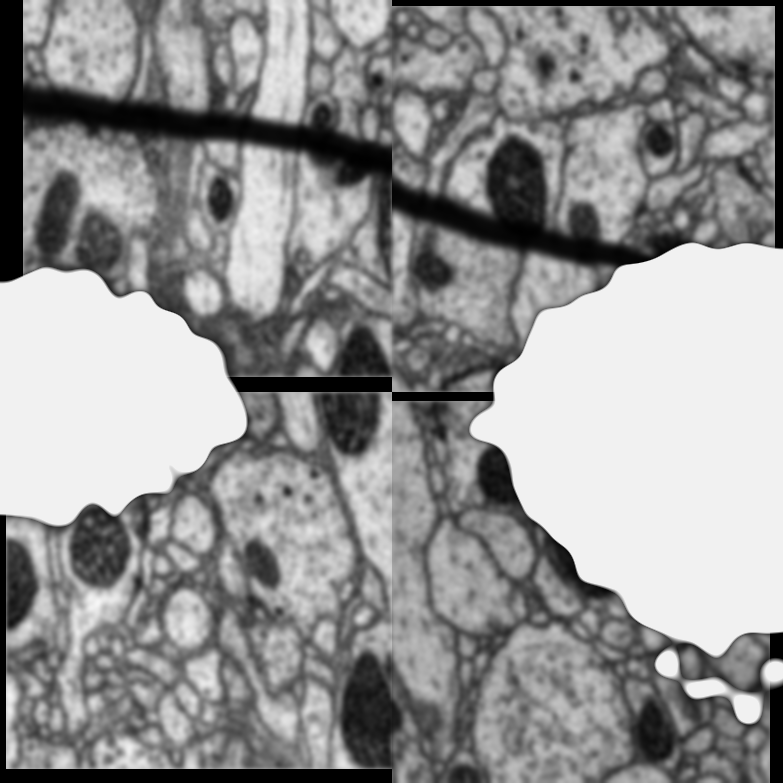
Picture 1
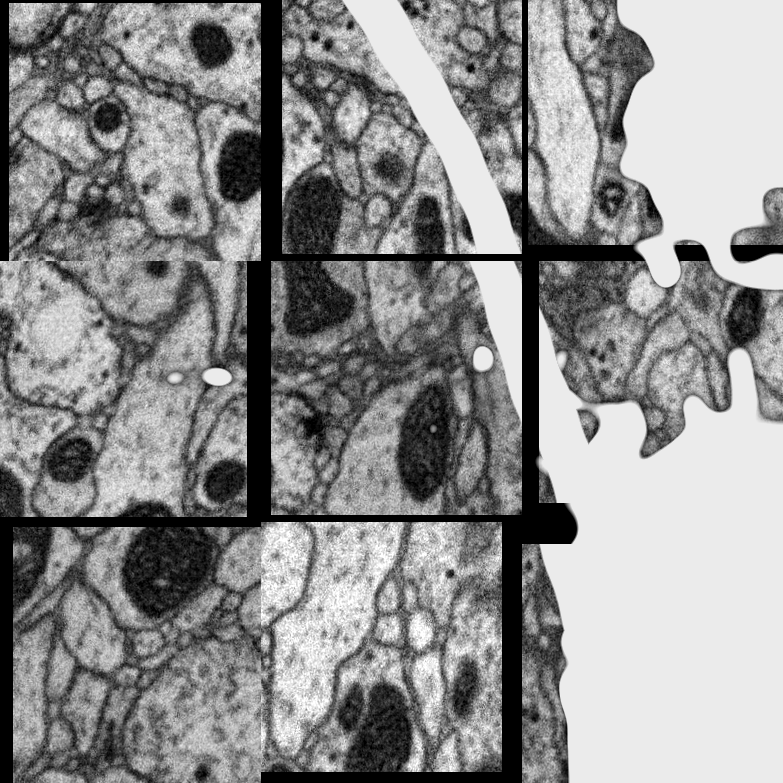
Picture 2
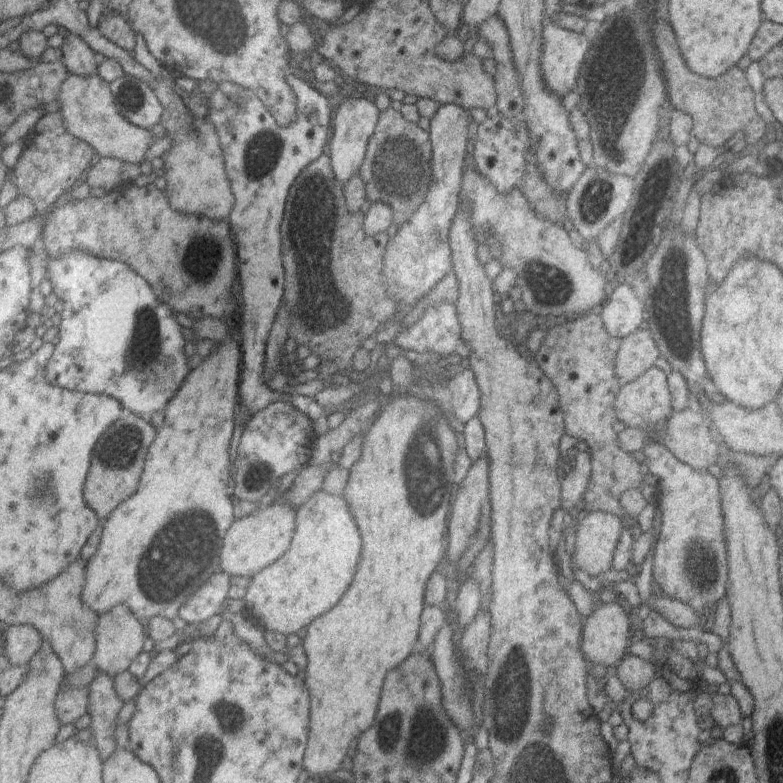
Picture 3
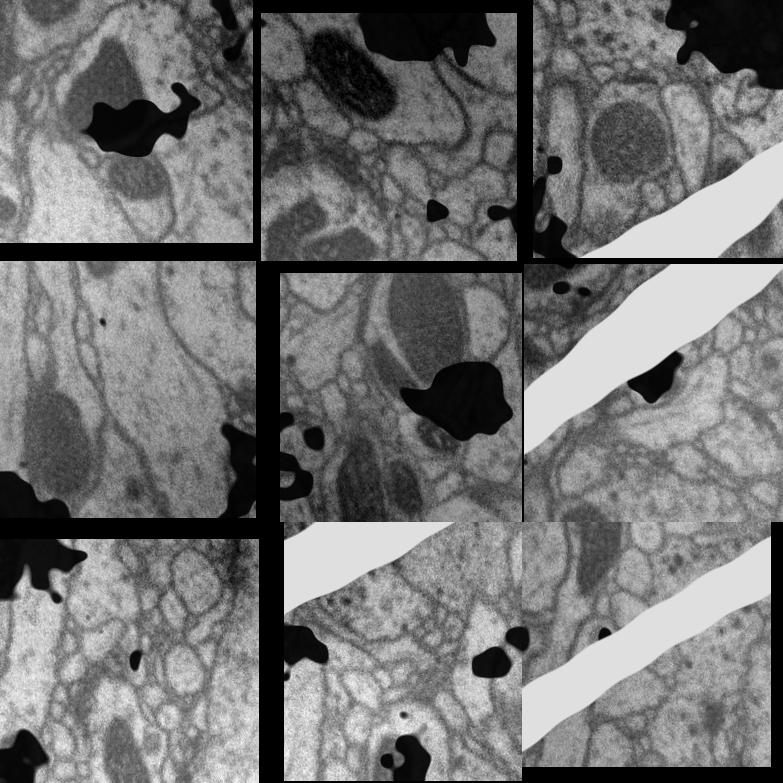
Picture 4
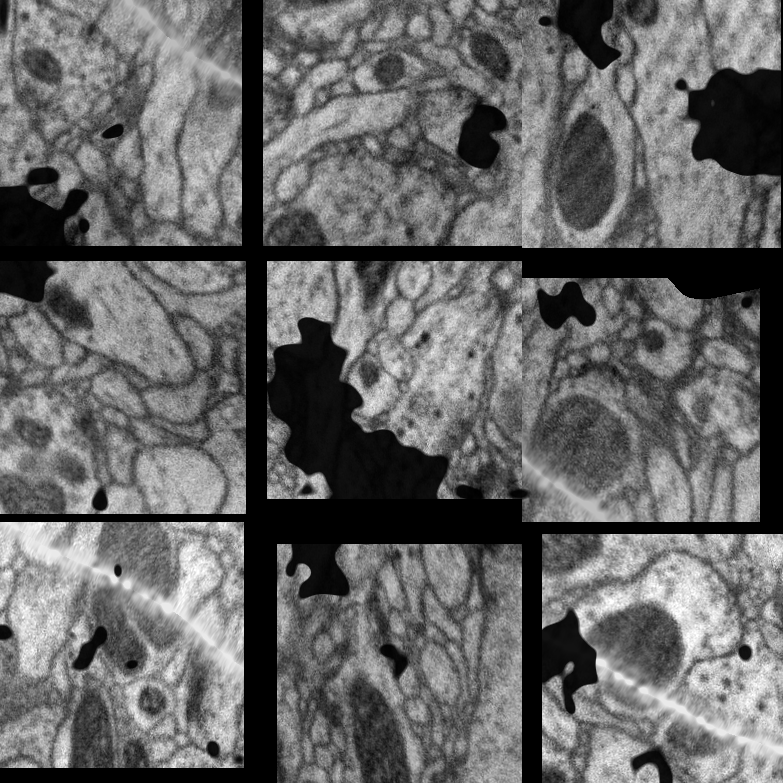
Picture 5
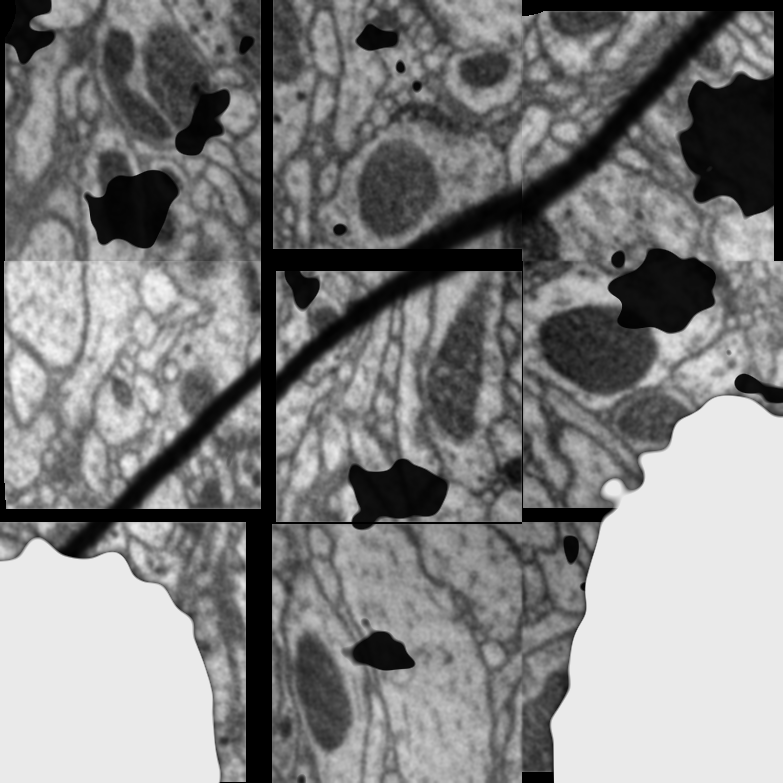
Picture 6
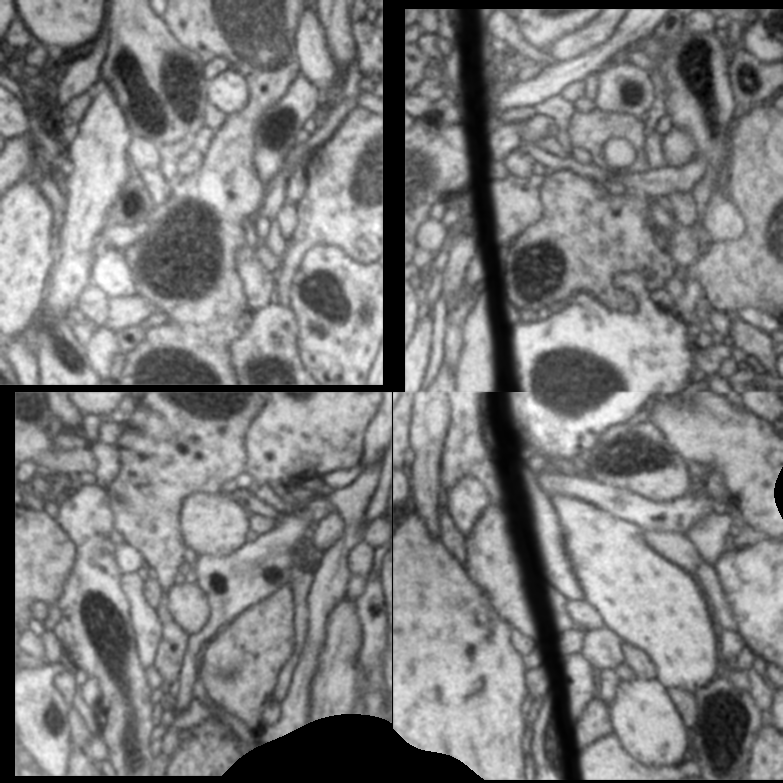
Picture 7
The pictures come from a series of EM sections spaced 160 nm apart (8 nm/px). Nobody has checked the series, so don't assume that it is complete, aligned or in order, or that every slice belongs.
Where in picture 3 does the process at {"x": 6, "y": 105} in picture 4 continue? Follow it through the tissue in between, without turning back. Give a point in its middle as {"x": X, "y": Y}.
{"x": 260, "y": 160}

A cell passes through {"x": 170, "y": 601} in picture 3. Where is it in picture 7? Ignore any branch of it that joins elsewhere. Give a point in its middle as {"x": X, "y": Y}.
{"x": 650, "y": 603}

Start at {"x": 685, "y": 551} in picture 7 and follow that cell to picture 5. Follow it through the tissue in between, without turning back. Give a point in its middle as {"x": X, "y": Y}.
{"x": 200, "y": 341}

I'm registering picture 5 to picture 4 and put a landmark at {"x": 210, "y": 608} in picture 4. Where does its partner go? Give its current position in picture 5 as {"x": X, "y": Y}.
{"x": 467, "y": 607}

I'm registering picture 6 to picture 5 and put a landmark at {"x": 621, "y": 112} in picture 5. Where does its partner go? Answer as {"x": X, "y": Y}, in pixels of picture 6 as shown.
{"x": 343, "y": 622}

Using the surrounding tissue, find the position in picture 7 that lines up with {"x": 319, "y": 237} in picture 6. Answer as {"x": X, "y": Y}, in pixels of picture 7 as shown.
{"x": 304, "y": 234}

